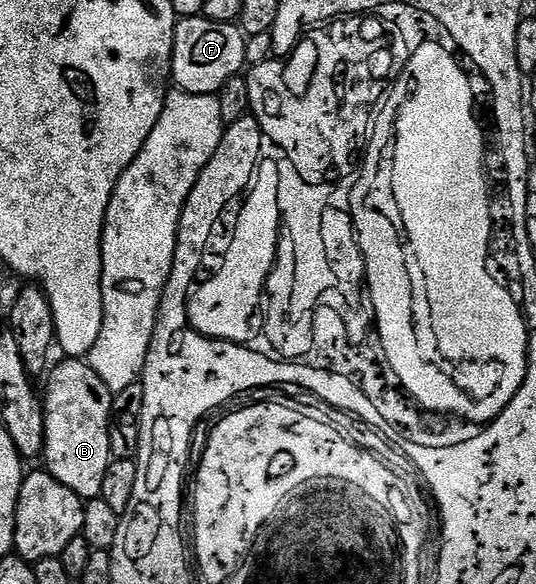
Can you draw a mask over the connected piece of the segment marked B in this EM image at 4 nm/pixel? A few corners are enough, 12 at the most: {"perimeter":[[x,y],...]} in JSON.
{"perimeter":[[85,361],[49,371],[44,469],[97,498],[112,391]]}

